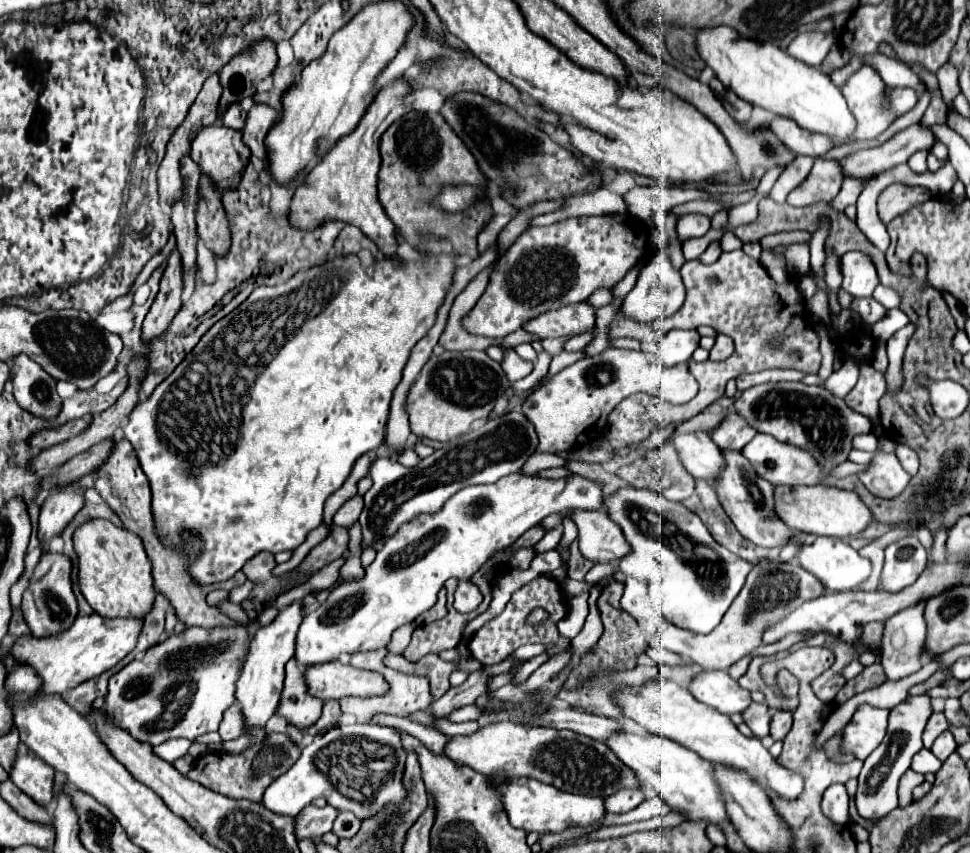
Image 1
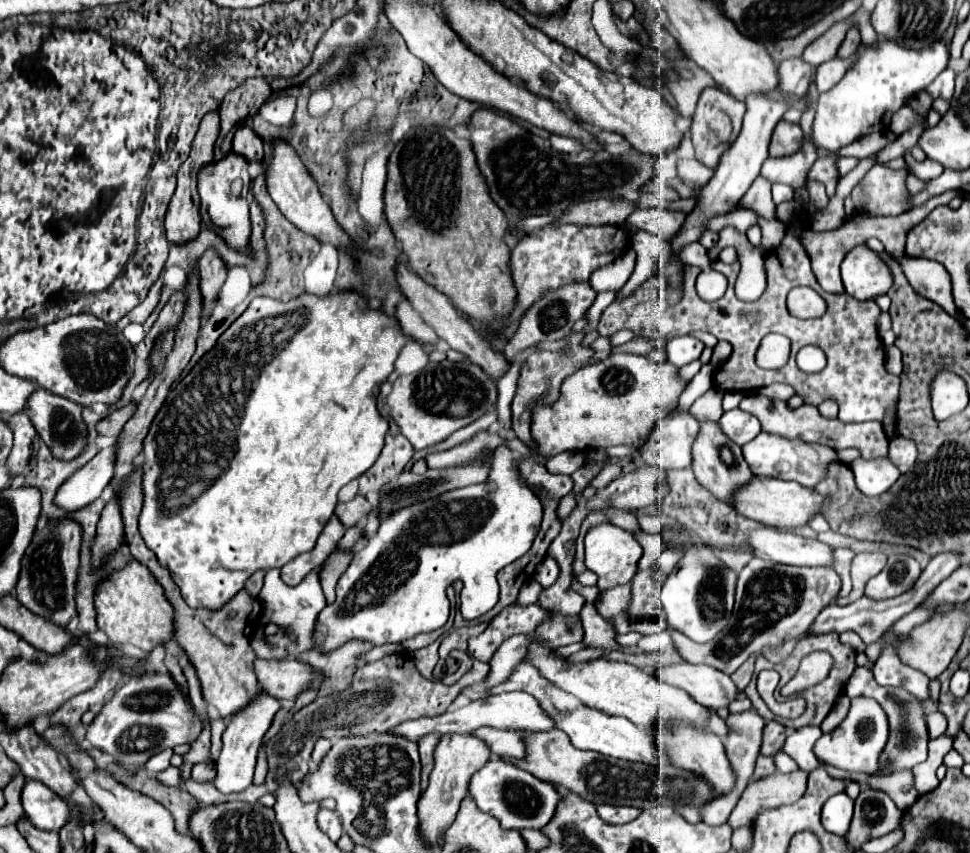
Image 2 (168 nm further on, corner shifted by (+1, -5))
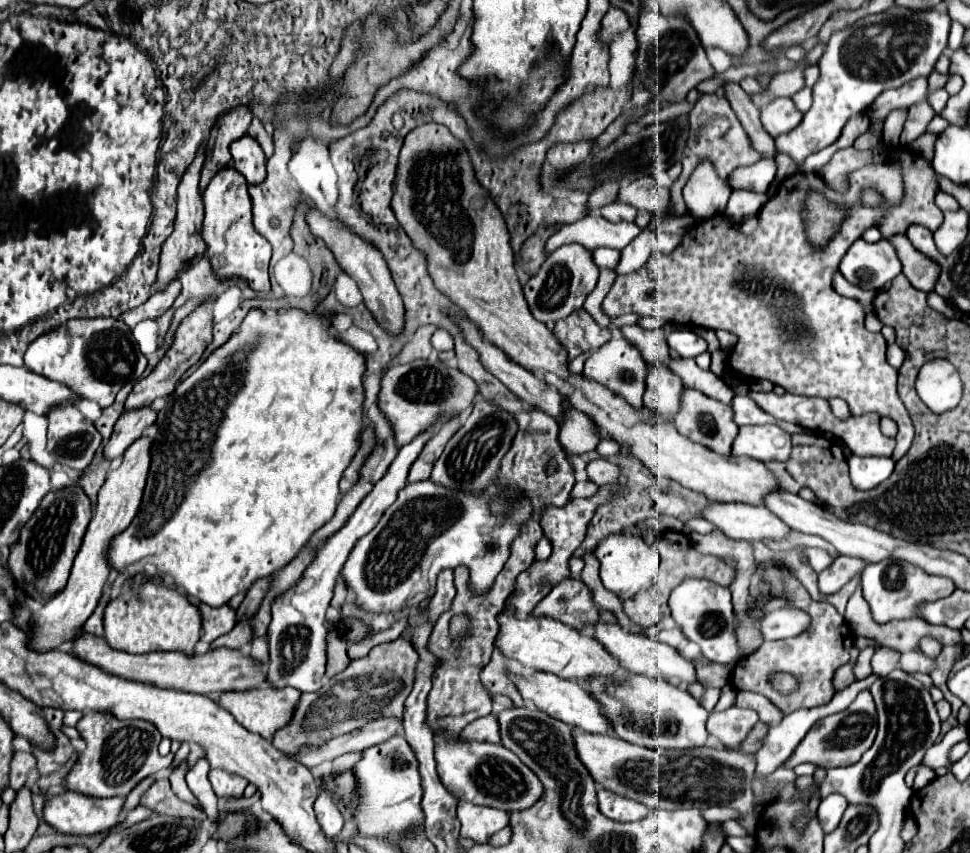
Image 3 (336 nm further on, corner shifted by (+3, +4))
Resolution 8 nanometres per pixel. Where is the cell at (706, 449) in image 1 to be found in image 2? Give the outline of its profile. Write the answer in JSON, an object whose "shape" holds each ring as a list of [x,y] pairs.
{"shape":[[[671,409],[655,423],[649,441],[641,447],[643,461],[663,471],[691,467],[691,443],[697,431],[699,421],[689,411]]]}

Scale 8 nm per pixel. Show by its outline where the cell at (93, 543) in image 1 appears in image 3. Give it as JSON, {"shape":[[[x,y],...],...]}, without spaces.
{"shape":[[[135,576],[133,582],[127,582],[123,586],[123,590],[117,598],[109,600],[109,604],[105,608],[103,628],[105,628],[107,644],[117,650],[125,650],[131,654],[145,654],[145,652],[153,652],[153,650],[181,650],[181,652],[193,654],[193,646],[201,638],[201,614],[183,594],[169,588],[161,580],[153,580],[153,578],[145,580],[141,576]]]}

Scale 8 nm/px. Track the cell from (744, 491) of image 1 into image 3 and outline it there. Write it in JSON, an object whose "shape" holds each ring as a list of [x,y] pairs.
{"shape":[[[685,388],[685,396],[681,398],[681,412],[677,414],[675,428],[679,430],[679,434],[689,438],[691,442],[703,444],[705,448],[709,448],[717,454],[731,454],[733,440],[739,432],[739,428],[733,424],[731,416],[733,416],[733,412],[729,412],[727,404],[721,404],[721,402],[713,400],[713,398],[705,396],[703,392]]]}

